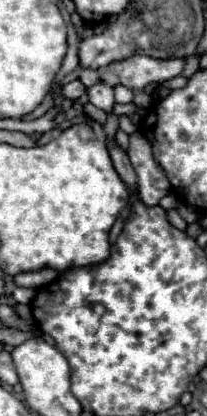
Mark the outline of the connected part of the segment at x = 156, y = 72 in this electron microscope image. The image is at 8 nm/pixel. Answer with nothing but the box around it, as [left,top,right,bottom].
[101,55,185,91]

